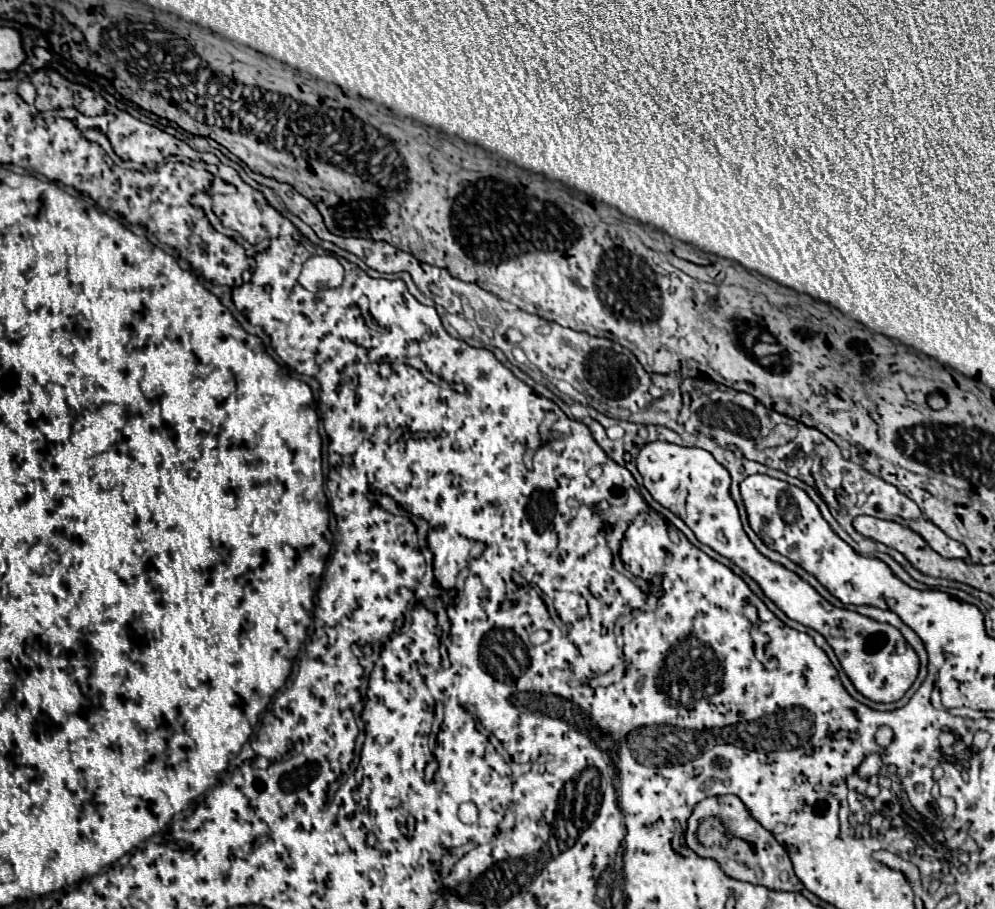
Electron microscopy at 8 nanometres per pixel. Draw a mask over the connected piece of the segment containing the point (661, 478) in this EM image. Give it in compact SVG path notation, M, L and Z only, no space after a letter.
M650 442L636 456L636 466L642 474L644 488L652 498L682 518L702 544L732 560L788 618L814 628L826 638L846 676L862 696L886 704L896 702L906 694L918 676L918 656L910 646L906 646L904 636L890 624L880 624L860 616L858 612L832 606L800 576L762 556L740 524L738 508L730 498L730 474L710 452L670 442Z

